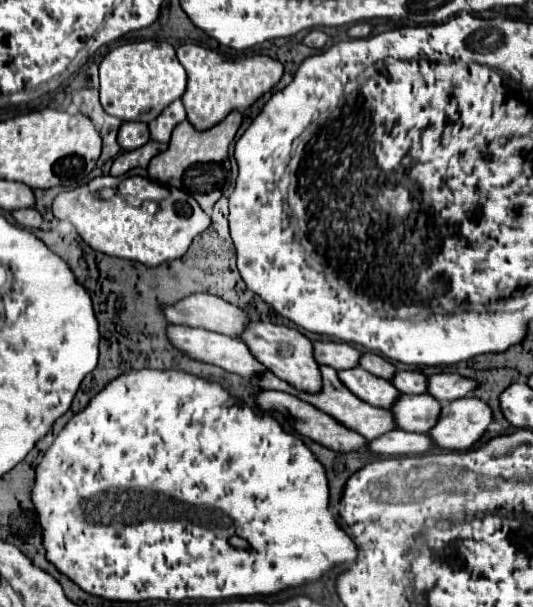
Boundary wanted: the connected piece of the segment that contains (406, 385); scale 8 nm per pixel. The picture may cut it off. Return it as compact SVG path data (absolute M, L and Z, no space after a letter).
M398 370L390 384L400 390L402 394L424 394L426 392L426 376L420 372L406 372L406 370Z

